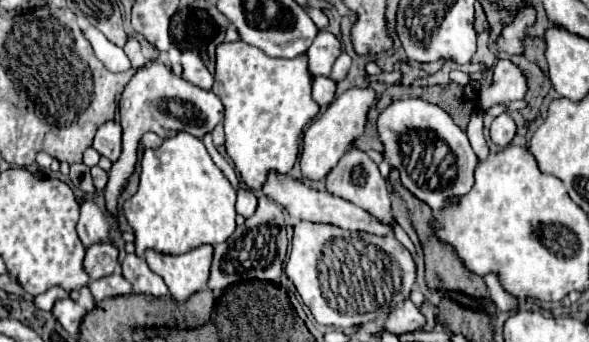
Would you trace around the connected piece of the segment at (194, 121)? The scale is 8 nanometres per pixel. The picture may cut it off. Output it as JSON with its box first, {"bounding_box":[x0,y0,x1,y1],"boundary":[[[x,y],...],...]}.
{"bounding_box":[103,59,223,217],"boundary":[[[155,59],[151,61],[149,67],[141,67],[125,85],[119,101],[119,115],[121,115],[121,129],[123,129],[123,147],[119,159],[113,161],[109,169],[109,181],[103,191],[107,213],[111,217],[117,217],[117,199],[134,173],[139,139],[145,131],[155,131],[163,139],[177,131],[187,131],[195,137],[201,137],[213,131],[217,123],[221,123],[223,107],[217,95],[213,95],[213,91],[199,89],[193,83],[175,77],[169,67],[165,67],[161,61]]]}

